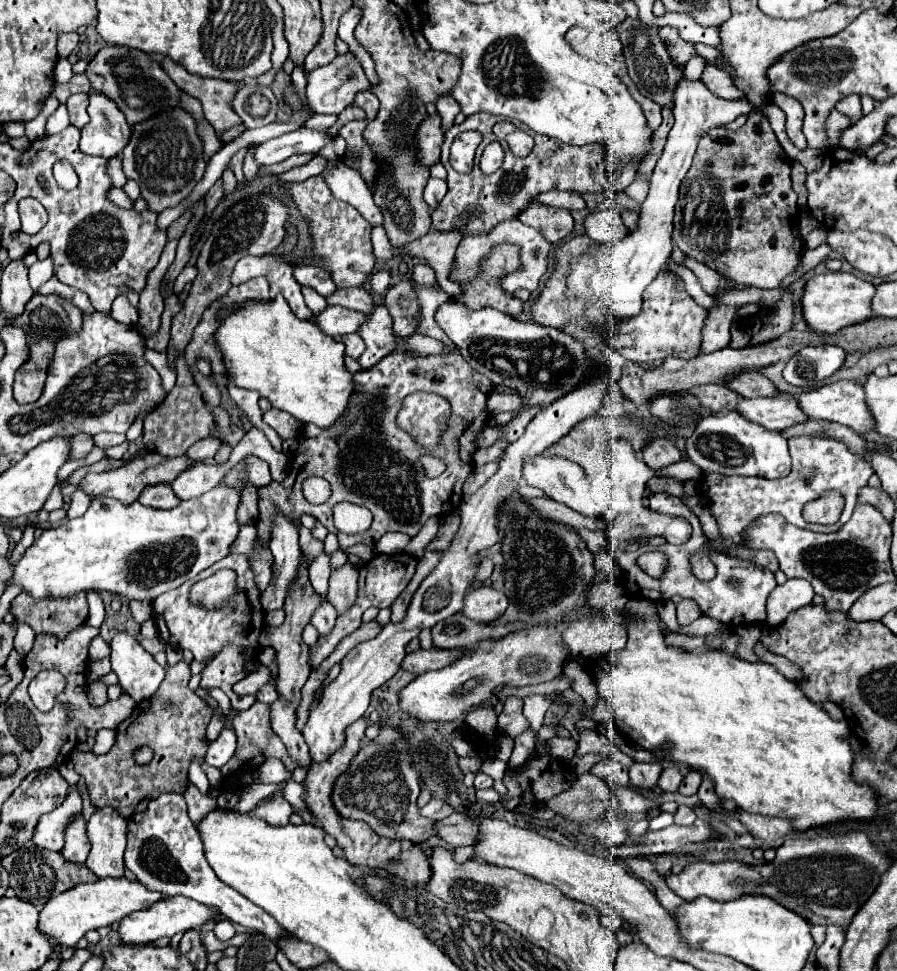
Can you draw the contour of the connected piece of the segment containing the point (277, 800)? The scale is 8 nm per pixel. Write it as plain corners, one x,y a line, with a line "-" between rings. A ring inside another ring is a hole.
280,788
270,796
270,800
260,802
254,810
250,810
248,816
262,816
262,820
266,820
272,826
284,826
288,824
292,812
292,806
284,798
284,788

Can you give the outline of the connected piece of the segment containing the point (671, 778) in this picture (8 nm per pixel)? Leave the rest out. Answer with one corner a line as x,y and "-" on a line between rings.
664,768
662,774
660,774
660,780
658,780
658,786
664,790
664,792
678,792
678,786
682,784
682,776
676,768

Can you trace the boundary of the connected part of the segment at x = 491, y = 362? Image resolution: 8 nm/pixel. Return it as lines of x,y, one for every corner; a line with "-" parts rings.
458,300
444,302
434,318
474,370
498,386
514,388
530,406
546,406
558,400
592,372
584,356
584,346
558,328
512,320
512,316
494,308
472,310

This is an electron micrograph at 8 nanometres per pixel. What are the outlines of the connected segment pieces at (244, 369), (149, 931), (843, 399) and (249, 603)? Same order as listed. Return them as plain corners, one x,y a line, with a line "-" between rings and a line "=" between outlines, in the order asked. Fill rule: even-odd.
284,300
232,308
220,320
214,340
222,352
226,376
240,388
260,392
274,408
320,428
334,424
344,412
352,394
352,376
344,368
344,344
324,336
314,322
298,320
=
170,896
164,900
158,900
156,904
152,904
146,910
138,910
132,912
130,916
126,916
120,922
120,934
122,934
122,942
152,942
158,938
172,938
178,932
188,932
188,930
198,930
204,924
214,922
214,918
220,916
220,912
216,912
216,908
208,908
206,904
196,904
196,900
188,900
186,896
=
838,380
798,396
808,418
822,418
850,426
856,434
870,432
872,416
864,404
864,392
856,382
=
230,554
224,560
216,562
208,568
208,572
216,572
220,568
232,568
238,574
238,586
240,594
234,600
234,604
226,606
222,612
194,612
194,604
188,602
188,590
194,582
204,580
204,572
200,572
194,580
186,580
180,588
174,588
172,592
164,592
164,596
158,596
154,606
154,620
158,628
158,638
166,642
168,646
178,646
182,650
190,650
194,654
194,660
206,662
200,672
200,686
208,688
220,688
230,698
232,708
236,710
248,710
256,696
238,696
232,686
242,680
246,672
246,662
258,658
262,646
258,642
262,630
264,630
264,610
260,604
260,590
254,582
254,572
250,568
250,558
244,554
-
246,590
246,592
244,592

